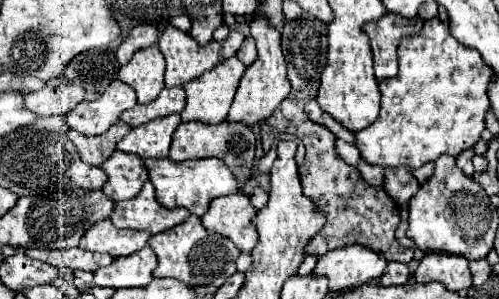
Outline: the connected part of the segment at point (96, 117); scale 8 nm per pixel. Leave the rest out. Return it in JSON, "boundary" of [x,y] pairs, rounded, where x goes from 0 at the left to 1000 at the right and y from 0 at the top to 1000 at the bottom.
{"boundary":[[[228,268],[196,334],[156,348],[136,381],[136,415],[168,455],[196,455],[232,415],[240,381],[265,355],[273,355],[269,301],[257,281]]]}

